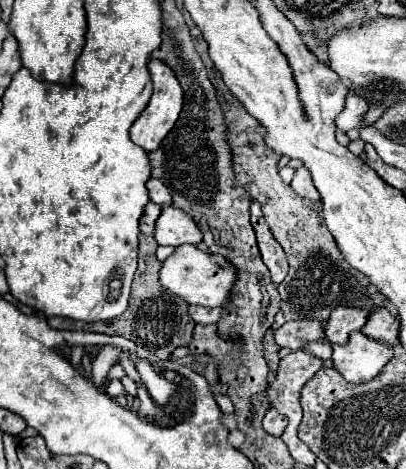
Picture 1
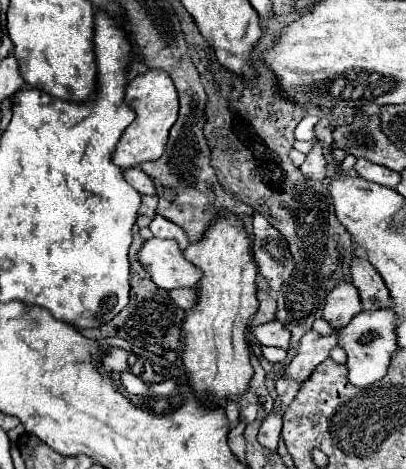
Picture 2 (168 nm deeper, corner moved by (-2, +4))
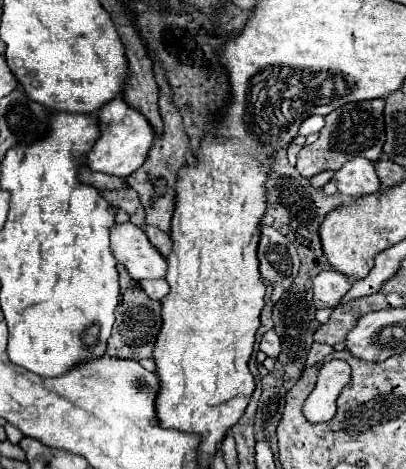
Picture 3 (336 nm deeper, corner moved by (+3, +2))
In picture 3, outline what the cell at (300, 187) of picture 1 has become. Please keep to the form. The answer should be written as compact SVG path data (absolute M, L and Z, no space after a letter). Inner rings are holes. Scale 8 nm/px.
M384 99L380 101L362 101L356 105L342 105L330 115L326 115L326 125L320 131L320 137L312 145L304 145L298 153L296 169L304 177L314 177L326 169L338 171L346 161L354 157L364 157L378 161L382 157L384 145L384 119L382 119Z

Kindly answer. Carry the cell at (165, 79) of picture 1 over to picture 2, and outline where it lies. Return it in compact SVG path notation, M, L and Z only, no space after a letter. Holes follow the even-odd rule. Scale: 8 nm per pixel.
M147 69L145 73L137 75L127 83L125 103L135 111L135 119L131 125L127 125L113 151L113 163L123 169L135 167L145 161L155 161L163 155L169 129L177 121L177 111L179 111L177 91L173 87L173 81L163 71L153 71L153 69Z

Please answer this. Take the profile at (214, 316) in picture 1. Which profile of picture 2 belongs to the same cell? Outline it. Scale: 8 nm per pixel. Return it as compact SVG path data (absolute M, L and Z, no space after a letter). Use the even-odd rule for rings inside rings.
M181 287L181 289L171 289L169 291L169 297L181 307L181 309L191 309L193 305L195 305L195 293L193 293L193 289L187 289L187 287Z

